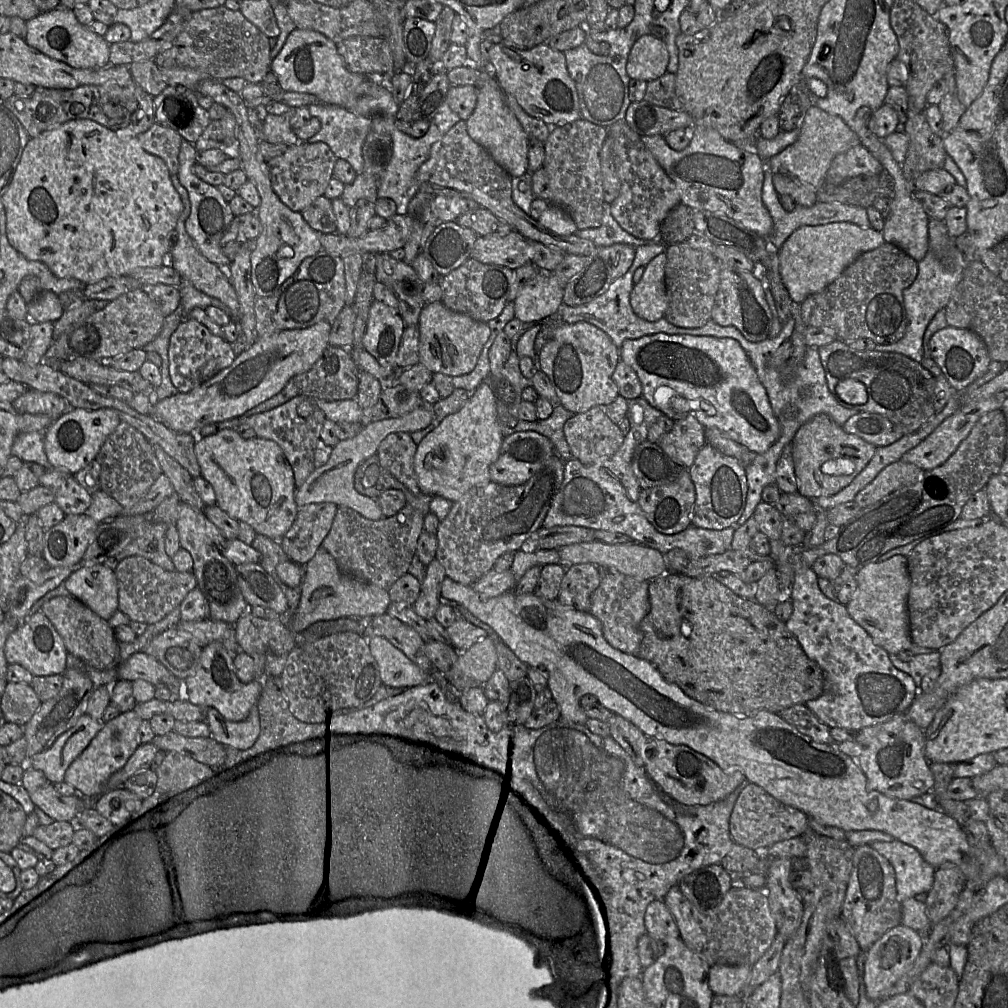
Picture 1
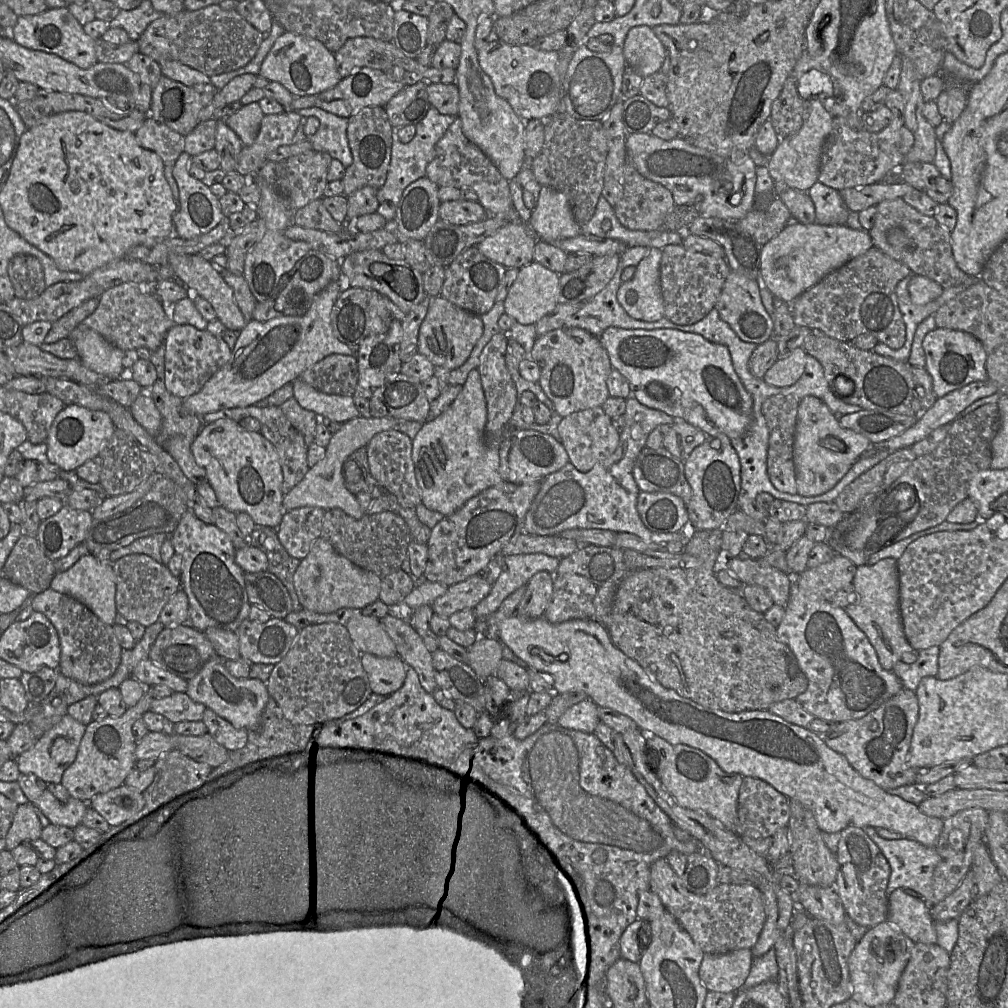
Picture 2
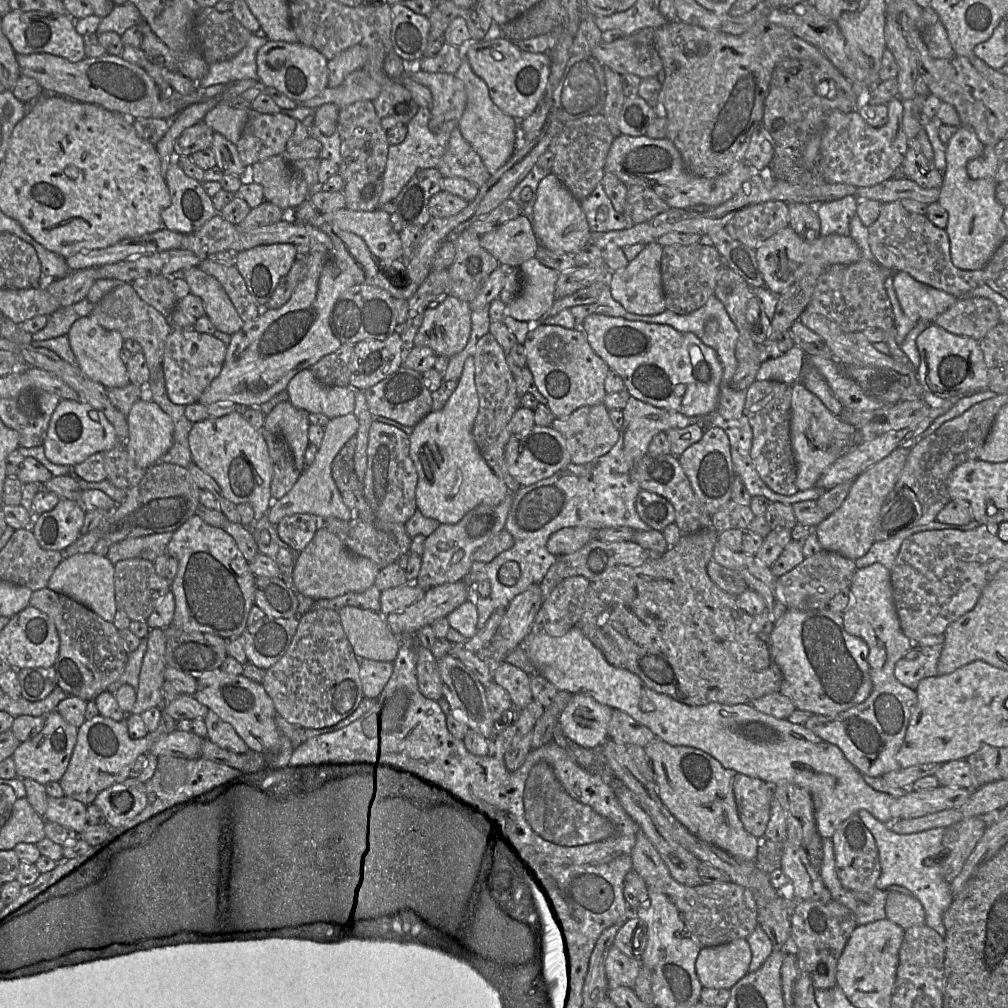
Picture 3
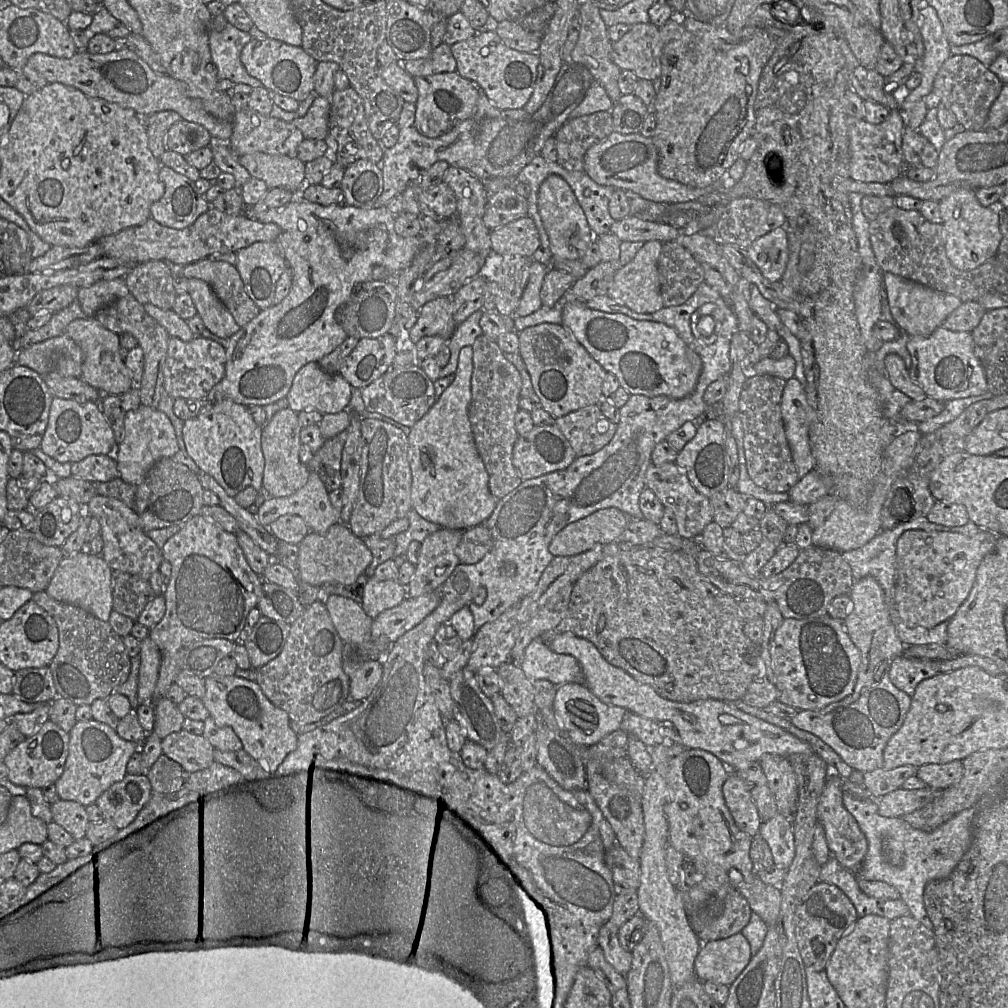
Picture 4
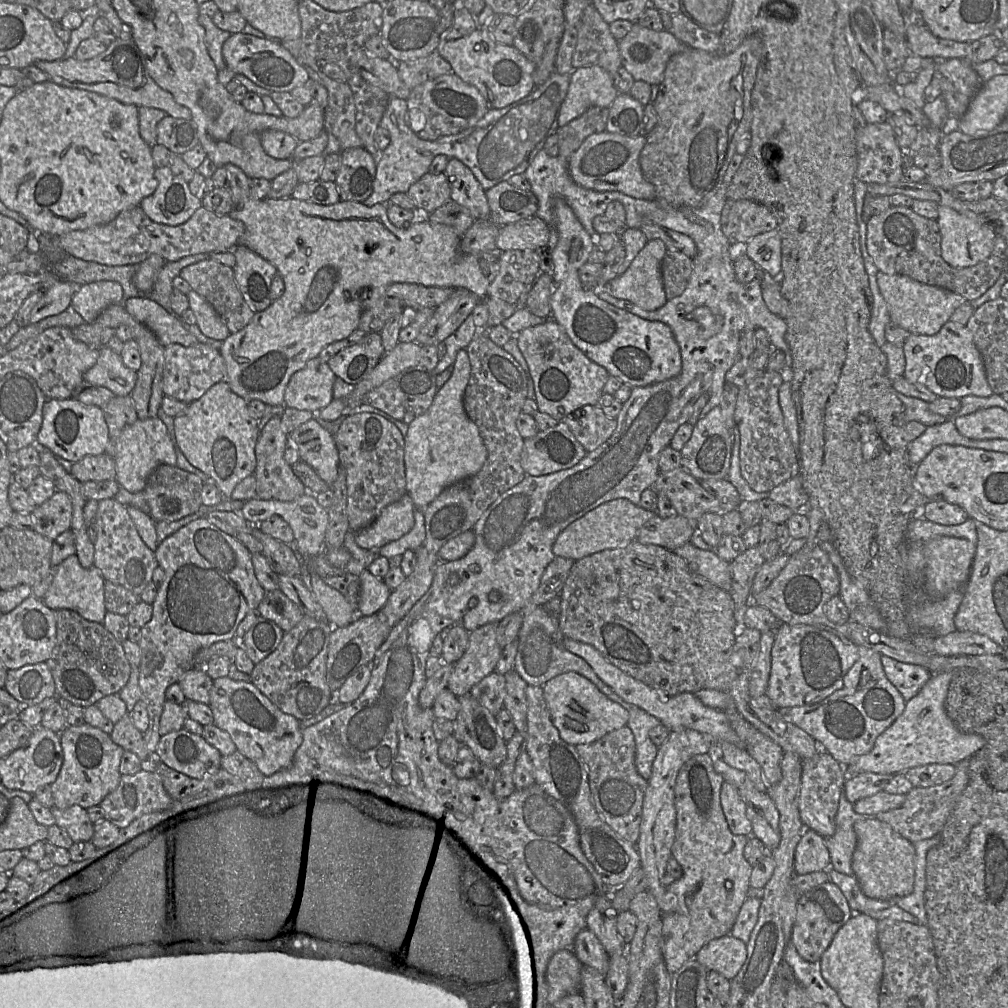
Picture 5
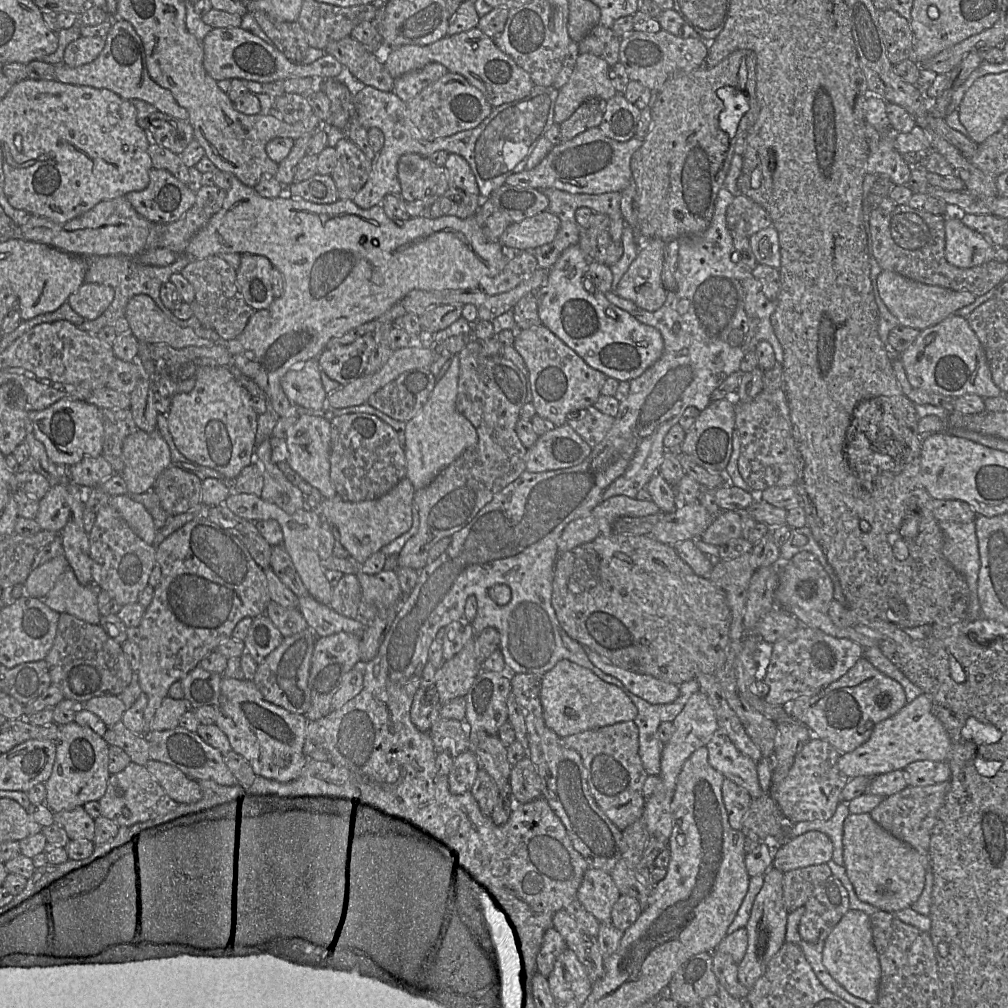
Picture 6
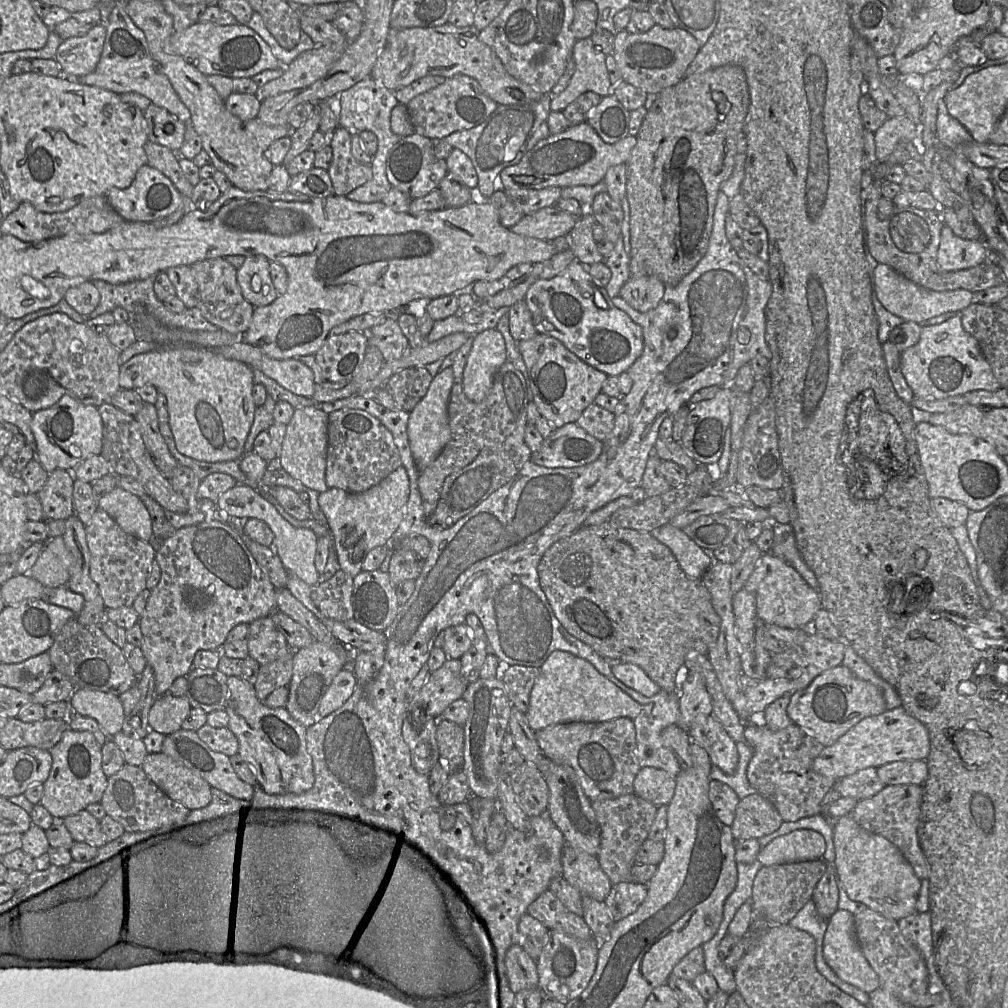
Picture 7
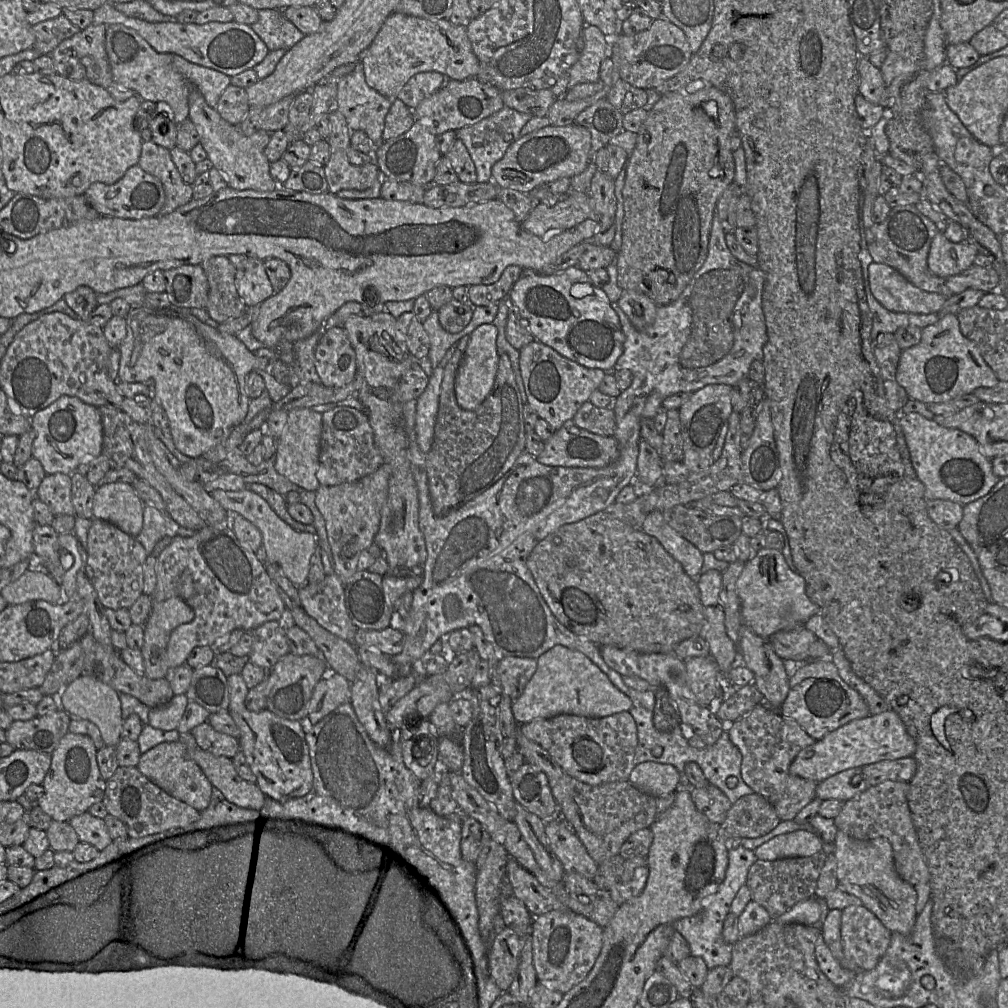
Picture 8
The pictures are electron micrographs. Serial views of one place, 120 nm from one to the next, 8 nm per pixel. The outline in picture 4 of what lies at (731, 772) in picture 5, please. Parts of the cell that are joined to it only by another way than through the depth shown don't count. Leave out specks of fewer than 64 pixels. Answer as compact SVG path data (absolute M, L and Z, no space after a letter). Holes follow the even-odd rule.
M778 813L773 818L762 822L758 836L770 847L774 864L787 870L795 857L795 840L792 818Z

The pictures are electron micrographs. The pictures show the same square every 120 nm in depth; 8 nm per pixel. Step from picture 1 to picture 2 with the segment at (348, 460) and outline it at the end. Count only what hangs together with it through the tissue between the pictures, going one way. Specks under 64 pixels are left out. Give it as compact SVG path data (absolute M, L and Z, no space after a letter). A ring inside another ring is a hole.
M361 415L343 423L342 427L332 434L329 444L326 446L324 457L314 466L310 467L303 479L284 495L282 506L290 511L304 506L319 507L324 510L339 508L355 519L364 515L356 496L344 485L343 464L354 451L361 447L367 447L370 440L377 433L395 429L398 420L393 417L362 417Z

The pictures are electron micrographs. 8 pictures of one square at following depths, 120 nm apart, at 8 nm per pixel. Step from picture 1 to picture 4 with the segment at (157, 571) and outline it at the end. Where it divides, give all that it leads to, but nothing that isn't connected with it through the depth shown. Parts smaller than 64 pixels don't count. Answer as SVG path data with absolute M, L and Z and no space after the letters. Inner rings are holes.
M112 570L111 593L113 610L137 622L144 608L156 598L149 580Z

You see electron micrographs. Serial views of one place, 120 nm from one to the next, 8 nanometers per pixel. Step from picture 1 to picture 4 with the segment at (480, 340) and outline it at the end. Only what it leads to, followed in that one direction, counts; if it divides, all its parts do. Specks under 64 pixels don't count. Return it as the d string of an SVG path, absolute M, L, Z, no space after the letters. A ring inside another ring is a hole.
M438 297L422 306L416 323L409 331L409 338L414 344L425 336L450 339L457 326L453 319L452 297Z

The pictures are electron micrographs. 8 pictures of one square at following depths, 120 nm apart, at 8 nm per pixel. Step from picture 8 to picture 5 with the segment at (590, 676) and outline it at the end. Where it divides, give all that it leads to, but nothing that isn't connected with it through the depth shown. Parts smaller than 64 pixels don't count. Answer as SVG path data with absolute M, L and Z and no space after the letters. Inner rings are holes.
M576 672L560 674L547 681L542 689L552 723L558 729L561 739L568 744L576 746L592 743L607 733L627 725L628 711Z

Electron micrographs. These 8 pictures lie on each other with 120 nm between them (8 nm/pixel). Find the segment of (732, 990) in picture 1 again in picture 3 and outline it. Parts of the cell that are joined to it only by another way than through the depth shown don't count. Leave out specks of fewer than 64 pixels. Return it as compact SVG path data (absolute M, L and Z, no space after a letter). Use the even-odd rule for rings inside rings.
M746 939L704 947L700 950L695 967L704 988L731 989L749 972L752 952Z

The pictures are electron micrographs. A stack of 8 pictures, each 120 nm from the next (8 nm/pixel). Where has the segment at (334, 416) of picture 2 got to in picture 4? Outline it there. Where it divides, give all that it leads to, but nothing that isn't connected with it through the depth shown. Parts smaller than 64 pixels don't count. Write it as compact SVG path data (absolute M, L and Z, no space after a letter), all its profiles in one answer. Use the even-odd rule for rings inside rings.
M309 362L296 373L286 399L297 413L317 410L334 414L346 409L351 392L352 386L339 373L329 374L318 362Z

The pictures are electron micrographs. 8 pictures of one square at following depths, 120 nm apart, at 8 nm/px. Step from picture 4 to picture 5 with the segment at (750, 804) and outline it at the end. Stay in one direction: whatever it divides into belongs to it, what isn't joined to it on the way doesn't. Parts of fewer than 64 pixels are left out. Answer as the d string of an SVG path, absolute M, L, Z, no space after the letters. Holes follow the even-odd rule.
M724 781L720 791L723 813L731 832L735 835L752 836L752 824L747 816L747 808L738 789Z

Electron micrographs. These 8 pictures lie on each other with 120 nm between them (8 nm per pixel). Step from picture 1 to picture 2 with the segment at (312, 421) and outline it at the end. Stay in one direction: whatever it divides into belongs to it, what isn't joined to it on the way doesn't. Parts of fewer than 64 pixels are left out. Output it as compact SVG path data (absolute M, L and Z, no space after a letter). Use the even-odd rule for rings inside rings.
M250 405L247 407L228 408L207 413L202 416L202 420L204 426L205 424L210 424L223 418L230 418L240 422L247 417L256 418L260 422L260 433L273 444L277 451L283 473L281 491L286 495L303 479L310 467L307 461L308 446L305 444L303 435L293 427L279 406L259 407L257 405Z

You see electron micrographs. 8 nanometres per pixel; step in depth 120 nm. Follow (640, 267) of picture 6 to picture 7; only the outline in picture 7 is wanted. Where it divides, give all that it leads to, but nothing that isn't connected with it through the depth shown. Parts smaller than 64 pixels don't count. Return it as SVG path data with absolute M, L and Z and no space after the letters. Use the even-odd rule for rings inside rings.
M655 276L630 277L621 287L619 297L644 313L659 304L664 292L665 284Z

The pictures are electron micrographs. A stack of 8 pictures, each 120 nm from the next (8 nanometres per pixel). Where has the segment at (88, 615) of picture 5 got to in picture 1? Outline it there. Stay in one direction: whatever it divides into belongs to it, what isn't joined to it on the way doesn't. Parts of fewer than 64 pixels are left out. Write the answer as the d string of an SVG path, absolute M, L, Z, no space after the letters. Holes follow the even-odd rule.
M79 564L63 584L71 596L105 620L109 620L118 610L118 588L114 571L102 564Z

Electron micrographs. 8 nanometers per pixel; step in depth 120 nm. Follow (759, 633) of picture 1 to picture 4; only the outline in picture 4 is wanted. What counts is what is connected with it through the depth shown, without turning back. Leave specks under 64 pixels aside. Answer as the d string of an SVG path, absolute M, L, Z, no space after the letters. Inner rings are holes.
M697 540L685 541L684 547L678 551L660 550L653 546L643 546L627 549L617 555L609 556L596 563L583 573L574 583L567 611L552 632L543 634L540 638L548 641L558 634L573 634L592 642L604 659L613 666L621 668L637 681L651 686L661 697L670 701L690 703L700 700L720 700L736 702L743 700L747 689L761 669L760 645L753 643L743 632L745 619L739 610L739 600L713 585L698 570L696 553L700 549Z

